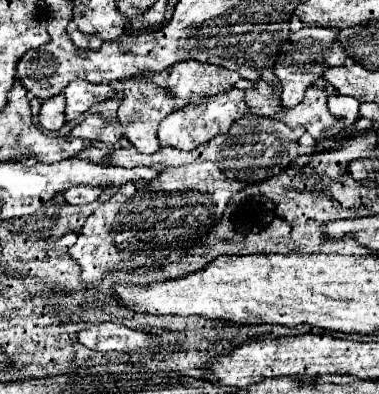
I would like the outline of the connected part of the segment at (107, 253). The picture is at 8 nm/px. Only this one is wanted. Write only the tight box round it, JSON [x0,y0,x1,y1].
[68,161,244,289]

